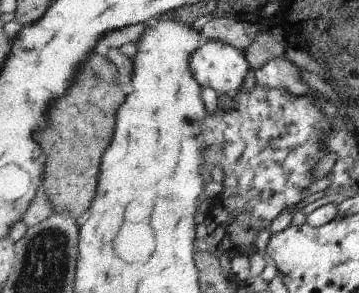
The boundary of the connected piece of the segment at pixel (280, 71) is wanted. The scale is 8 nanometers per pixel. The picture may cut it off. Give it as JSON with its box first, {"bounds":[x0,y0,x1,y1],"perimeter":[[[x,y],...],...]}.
{"bounds":[255,57,309,96],"perimeter":[[[275,57],[266,62],[263,67],[255,70],[257,85],[276,87],[287,90],[289,96],[308,95],[309,85],[303,82],[299,69],[289,59]]]}

